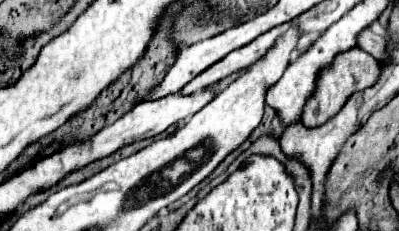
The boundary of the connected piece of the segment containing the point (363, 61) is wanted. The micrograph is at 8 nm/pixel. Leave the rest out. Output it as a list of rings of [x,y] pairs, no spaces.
[[[350,49],[348,53],[342,53],[340,57],[336,57],[332,69],[326,69],[324,73],[320,73],[320,81],[316,83],[316,93],[312,95],[312,101],[304,107],[304,127],[320,127],[324,125],[328,119],[332,119],[342,107],[344,103],[358,91],[364,91],[368,87],[372,87],[380,77],[380,65],[378,61],[364,53],[362,49]]]

